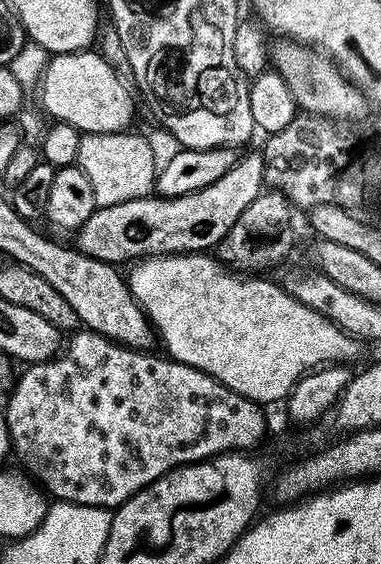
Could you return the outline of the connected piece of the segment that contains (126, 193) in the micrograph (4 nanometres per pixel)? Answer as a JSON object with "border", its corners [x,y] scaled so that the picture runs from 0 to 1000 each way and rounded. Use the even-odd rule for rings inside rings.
{"border":[[[346,234],[213,239],[199,291],[241,323],[247,356],[257,367],[394,348],[415,310],[415,287],[394,254]]]}

